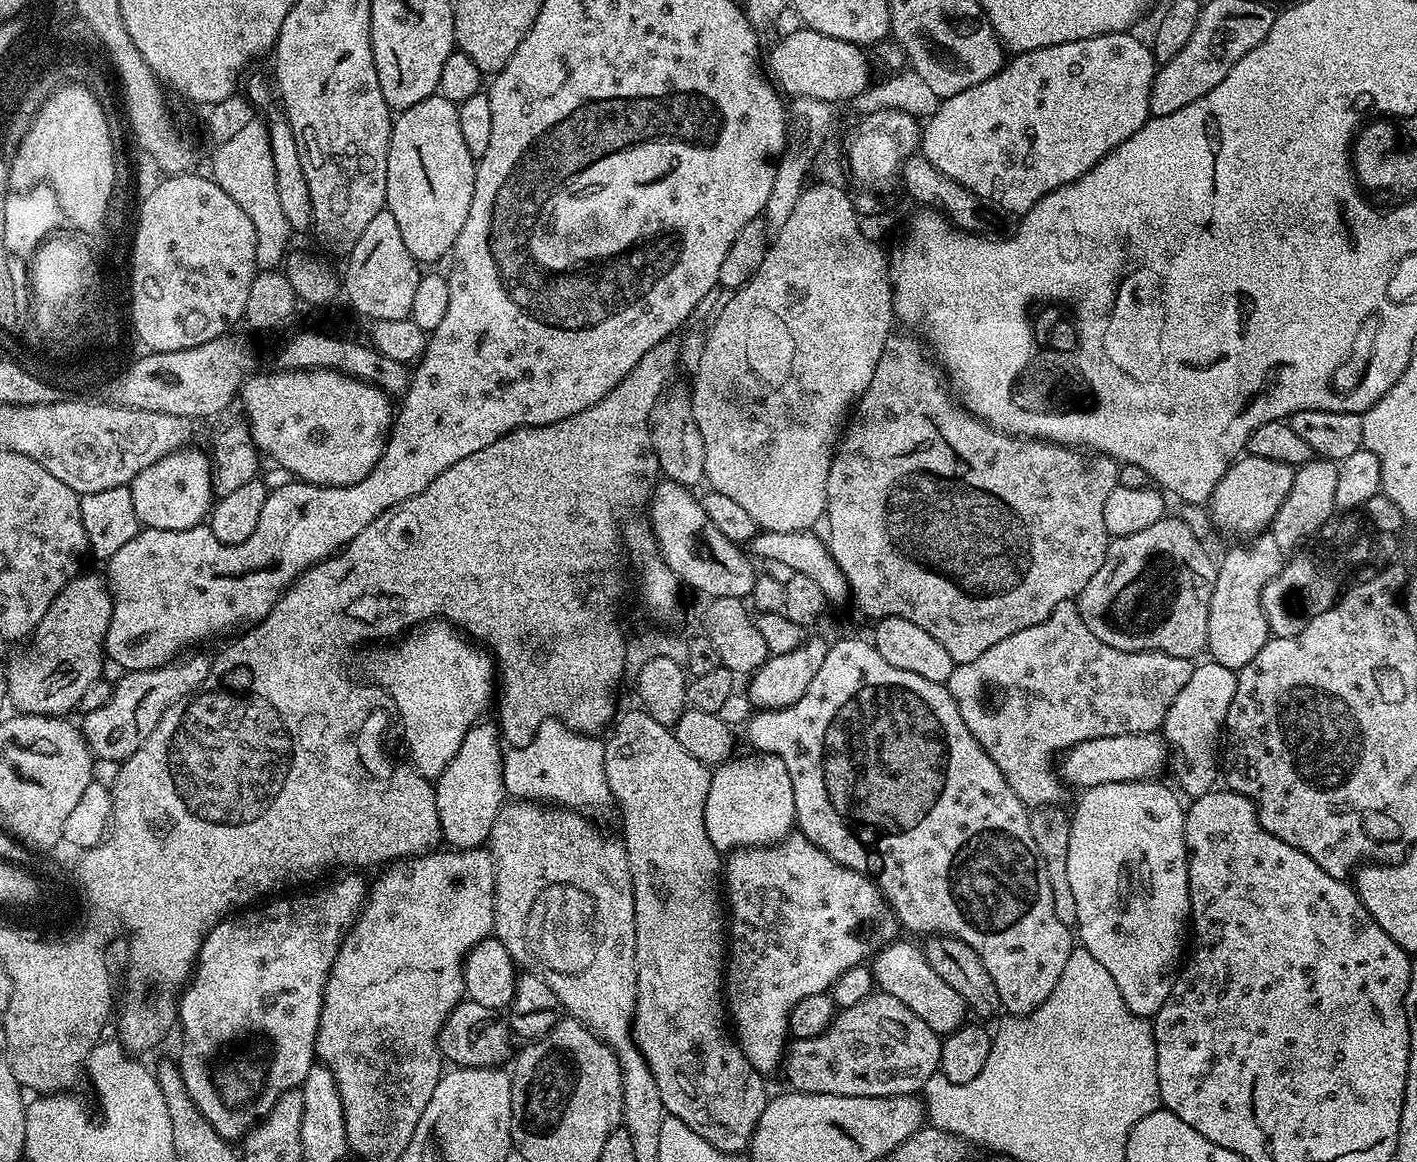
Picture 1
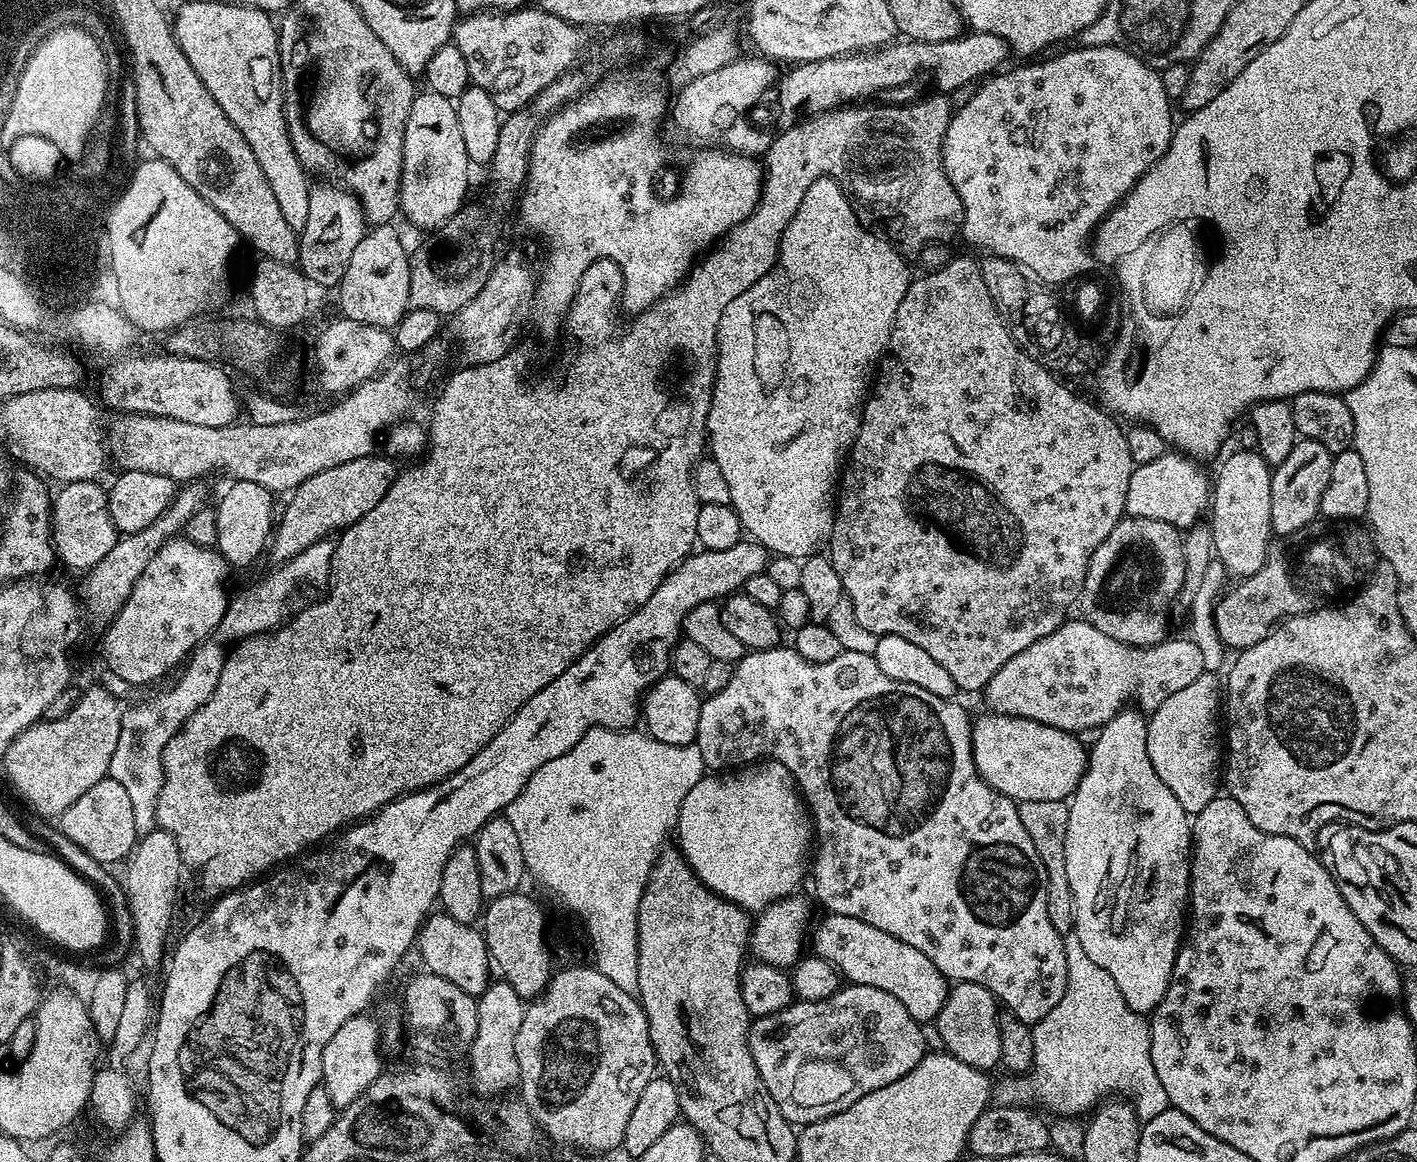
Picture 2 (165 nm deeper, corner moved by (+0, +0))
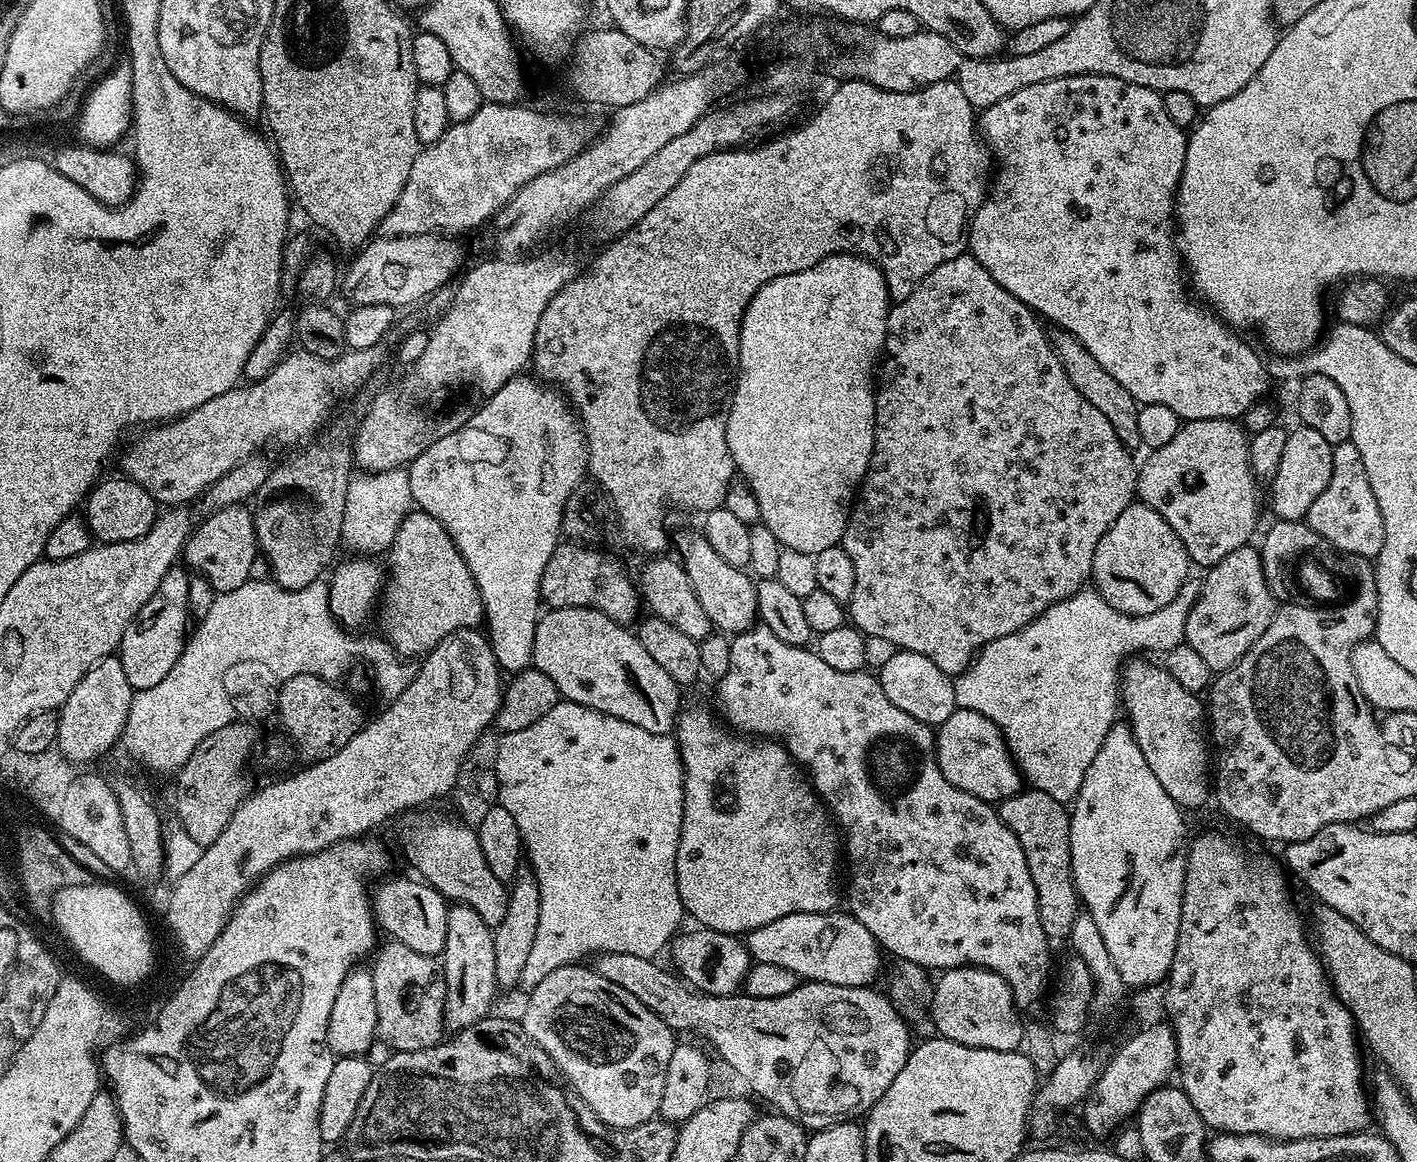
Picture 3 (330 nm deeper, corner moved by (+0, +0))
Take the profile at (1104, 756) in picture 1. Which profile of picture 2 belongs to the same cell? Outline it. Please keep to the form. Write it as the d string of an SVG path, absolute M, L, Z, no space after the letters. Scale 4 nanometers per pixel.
M1000 712L987 715L972 720L974 766L981 778L994 790L998 790L998 794L1017 802L1067 801L1075 792L1082 774L1088 769L1089 749L1080 745L1081 737L1026 718L1004 716Z

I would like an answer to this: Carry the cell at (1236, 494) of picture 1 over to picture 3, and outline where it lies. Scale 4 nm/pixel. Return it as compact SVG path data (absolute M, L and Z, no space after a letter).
M1094 74L1081 76L1063 76L1050 78L1050 82L1038 82L1034 86L1026 86L1026 90L1018 90L1010 94L1010 98L1002 98L994 102L994 106L983 109L978 116L978 131L991 155L1000 159L1000 169L995 169L994 179L980 204L978 211L970 218L970 227L966 237L970 255L998 282L1007 292L1014 294L1023 304L1027 304L1033 312L1039 314L1049 325L1057 324L1078 341L1117 382L1122 382L1126 390L1141 404L1157 404L1170 406L1181 421L1190 420L1236 420L1242 418L1255 403L1268 396L1270 377L1265 361L1243 340L1243 335L1229 328L1211 307L1203 303L1188 304L1189 289L1182 272L1182 257L1178 251L1178 229L1174 219L1176 210L1176 191L1182 178L1182 170L1186 162L1188 138L1185 129L1174 126L1170 122L1170 114L1166 114L1163 95L1152 88L1138 86L1134 82L1126 82L1122 78Z

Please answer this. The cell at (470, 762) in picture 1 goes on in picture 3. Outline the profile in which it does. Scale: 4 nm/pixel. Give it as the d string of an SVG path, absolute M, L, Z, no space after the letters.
M458 903L449 907L446 946L442 953L442 971L448 991L444 1018L449 1029L468 1028L493 1011L492 1003L498 995L494 974L493 931L493 925L482 922L482 914L478 914L478 910L470 910L470 906Z

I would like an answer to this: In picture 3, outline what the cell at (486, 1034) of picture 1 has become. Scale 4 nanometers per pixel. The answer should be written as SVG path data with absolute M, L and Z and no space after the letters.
M387 943L379 945L371 961L373 964L370 964L374 982L374 1002L378 1006L376 1030L379 1039L385 1040L390 1046L389 1049L397 1052L433 1048L446 1036L444 1007L447 1004L448 991L441 965L435 956L418 954L410 950L410 946Z

